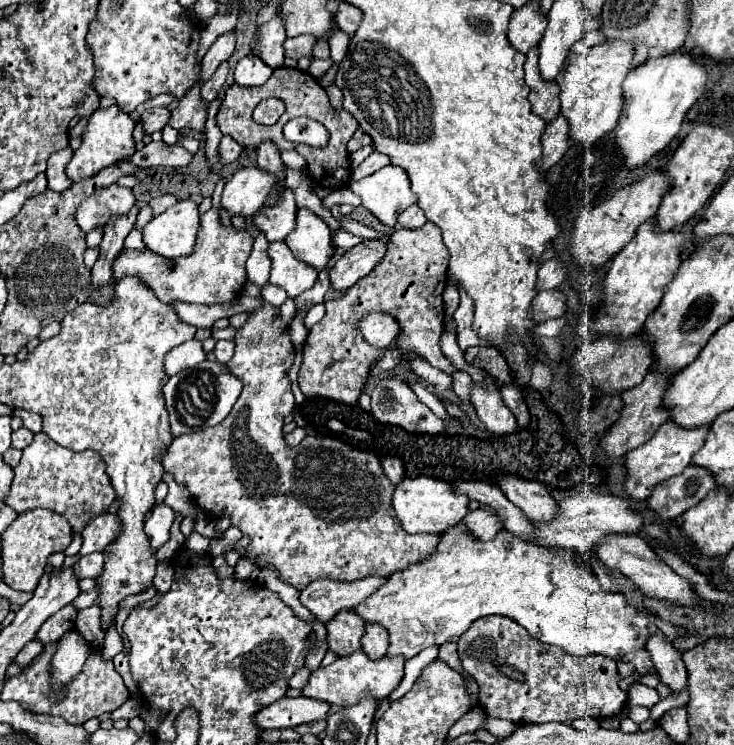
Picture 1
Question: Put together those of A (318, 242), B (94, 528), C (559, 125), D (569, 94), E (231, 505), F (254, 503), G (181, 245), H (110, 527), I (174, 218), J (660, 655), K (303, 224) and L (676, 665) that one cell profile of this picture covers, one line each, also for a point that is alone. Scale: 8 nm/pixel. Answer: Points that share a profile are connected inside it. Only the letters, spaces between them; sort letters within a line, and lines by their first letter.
A K
B H
C
D
E F
G I
J L

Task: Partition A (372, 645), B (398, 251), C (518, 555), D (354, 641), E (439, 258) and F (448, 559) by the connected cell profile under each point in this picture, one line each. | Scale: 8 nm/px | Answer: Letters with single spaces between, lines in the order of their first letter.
A
B E
C F
D

